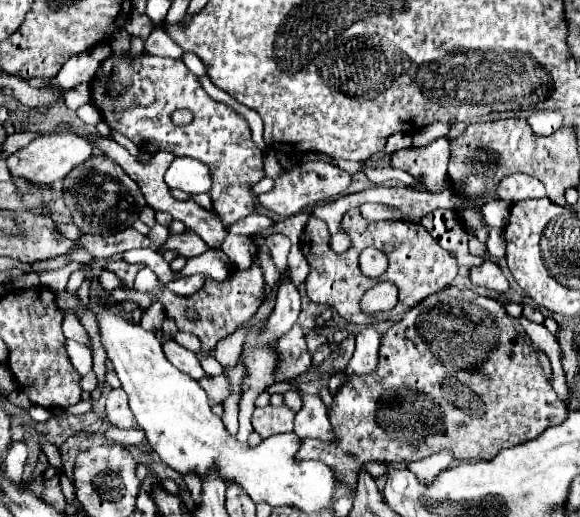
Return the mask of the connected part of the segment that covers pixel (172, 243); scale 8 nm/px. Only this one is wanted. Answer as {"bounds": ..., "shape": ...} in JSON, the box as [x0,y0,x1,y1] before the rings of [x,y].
{"bounds":[163,230,209,258],"shape":[[[187,230],[181,236],[169,236],[163,250],[175,250],[185,258],[193,258],[193,256],[201,256],[203,252],[207,252],[209,246],[193,230]]]}

